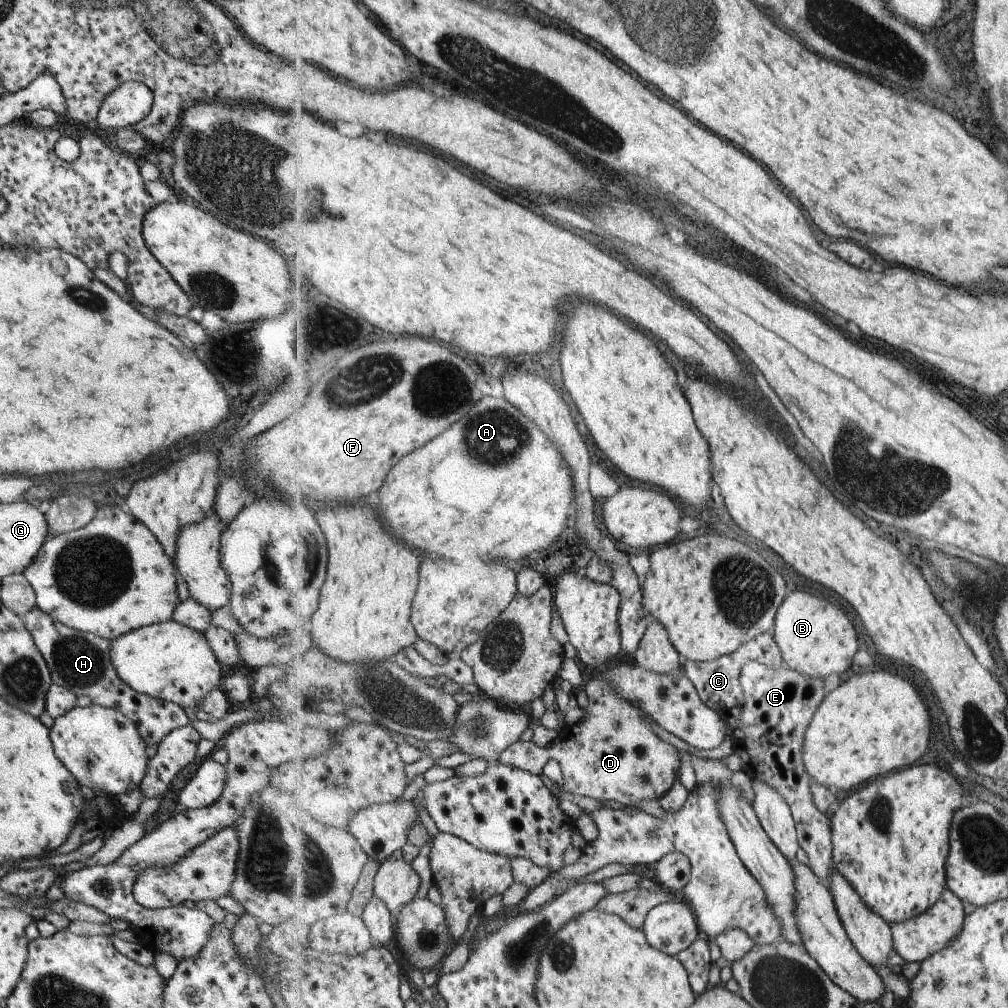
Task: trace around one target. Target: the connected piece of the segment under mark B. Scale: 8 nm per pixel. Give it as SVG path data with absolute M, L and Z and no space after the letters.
M797 590L787 596L776 614L774 634L780 644L785 665L803 674L823 679L849 670L859 650L857 630L849 616L829 600L811 592Z

